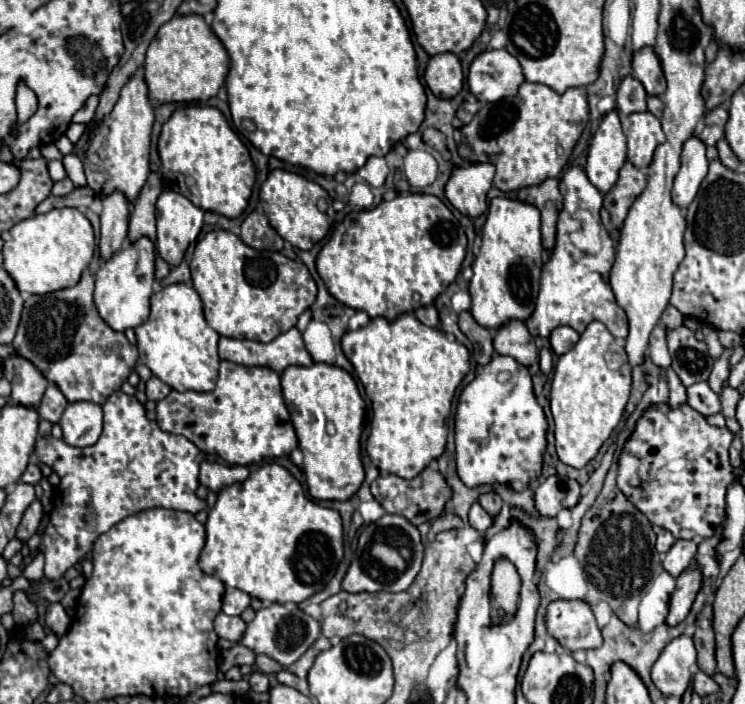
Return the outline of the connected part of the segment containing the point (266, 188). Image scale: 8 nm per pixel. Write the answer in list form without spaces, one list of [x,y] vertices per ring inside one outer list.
[[[274,170],[268,174],[266,182],[260,188],[260,204],[264,208],[264,214],[268,216],[272,228],[292,246],[300,248],[300,250],[312,250],[314,244],[318,244],[330,230],[332,222],[330,216],[320,212],[316,202],[318,198],[330,198],[328,192],[312,182],[306,180],[300,174],[288,172],[288,170]]]

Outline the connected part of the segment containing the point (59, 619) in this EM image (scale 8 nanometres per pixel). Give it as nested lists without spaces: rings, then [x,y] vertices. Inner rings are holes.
[[[50,604],[46,610],[46,626],[56,634],[62,636],[70,626],[70,616],[62,608],[62,604]]]

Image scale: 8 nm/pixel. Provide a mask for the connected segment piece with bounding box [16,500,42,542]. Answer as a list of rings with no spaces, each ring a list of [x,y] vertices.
[[[34,500],[34,502],[28,506],[28,510],[24,512],[24,518],[22,518],[20,526],[18,526],[16,538],[22,540],[22,542],[26,542],[30,536],[34,536],[38,524],[40,524],[40,518],[42,518],[42,504],[40,504],[38,500]]]

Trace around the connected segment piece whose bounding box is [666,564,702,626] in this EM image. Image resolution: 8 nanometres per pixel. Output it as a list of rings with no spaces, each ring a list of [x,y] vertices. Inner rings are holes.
[[[692,564],[676,578],[676,590],[670,600],[670,612],[668,612],[666,624],[676,626],[688,616],[700,586],[702,586],[702,572],[696,564]]]

